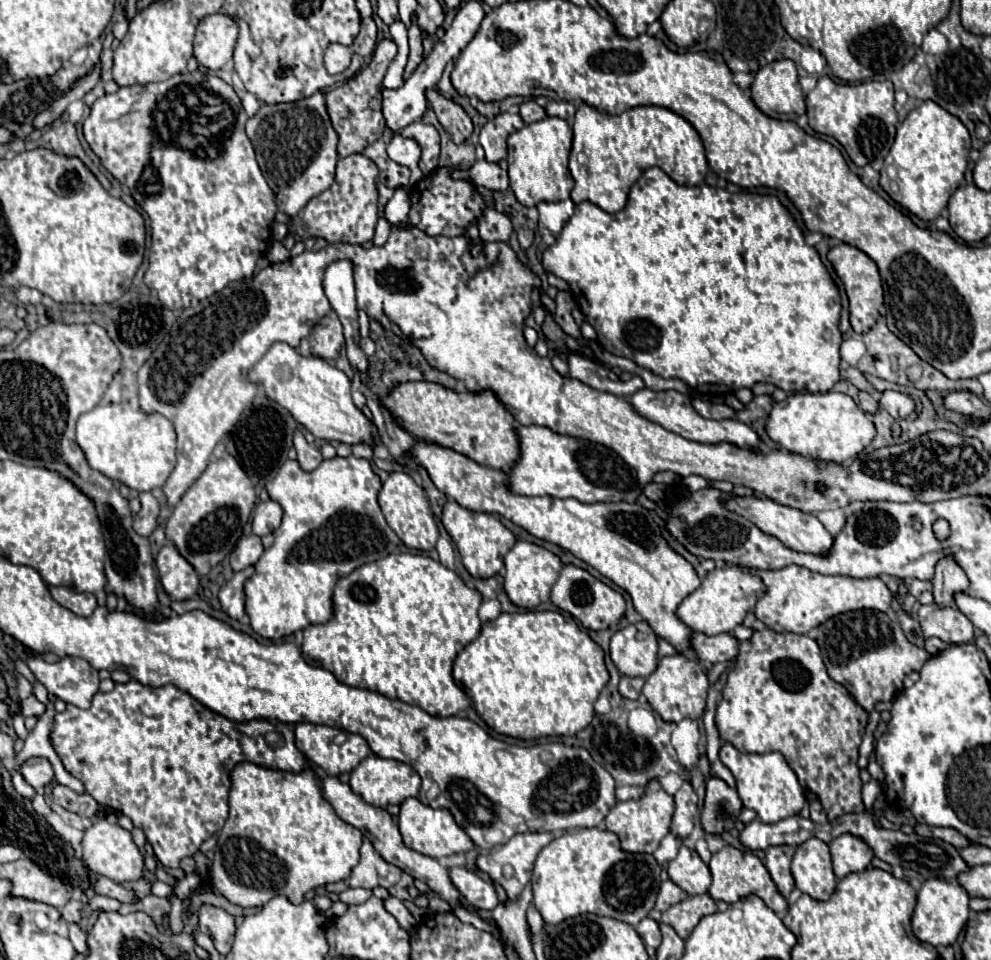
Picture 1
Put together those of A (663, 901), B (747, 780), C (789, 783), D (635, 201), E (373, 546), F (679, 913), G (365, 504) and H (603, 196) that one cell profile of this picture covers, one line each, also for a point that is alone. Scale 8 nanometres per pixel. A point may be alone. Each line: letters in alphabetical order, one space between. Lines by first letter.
A
B C
D
E G
F
H

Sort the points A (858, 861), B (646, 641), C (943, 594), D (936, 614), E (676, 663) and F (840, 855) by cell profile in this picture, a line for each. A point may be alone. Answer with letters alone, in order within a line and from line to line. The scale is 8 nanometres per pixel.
A F
B
C
D
E

